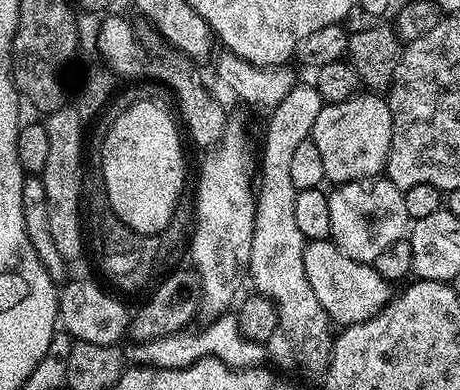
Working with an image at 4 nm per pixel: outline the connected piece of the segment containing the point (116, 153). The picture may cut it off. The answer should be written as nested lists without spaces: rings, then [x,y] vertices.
[[[153,99],[137,101],[113,120],[111,127],[103,135],[102,141],[105,142],[101,145],[99,172],[104,181],[106,198],[113,209],[113,214],[135,232],[160,235],[163,227],[171,223],[171,215],[175,211],[177,200],[181,198],[186,188],[185,153],[181,150],[183,133],[178,122],[175,117],[173,122],[172,115],[155,102],[156,100]]]

